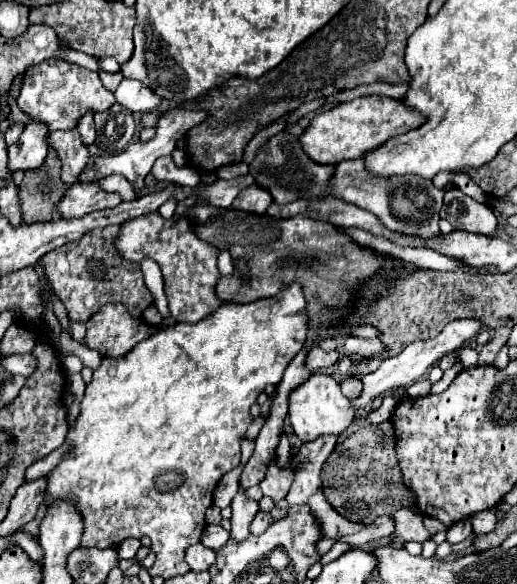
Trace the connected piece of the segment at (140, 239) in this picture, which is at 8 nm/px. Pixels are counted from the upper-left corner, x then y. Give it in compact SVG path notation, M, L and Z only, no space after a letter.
M158 213L130 219L122 223L116 247L124 259L140 263L144 257L150 257L160 265L168 307L178 323L198 323L220 307L222 301L214 293L216 281L220 277L216 267L218 249L198 239L192 231L192 223L186 217L178 223L172 223L172 219L162 219Z

